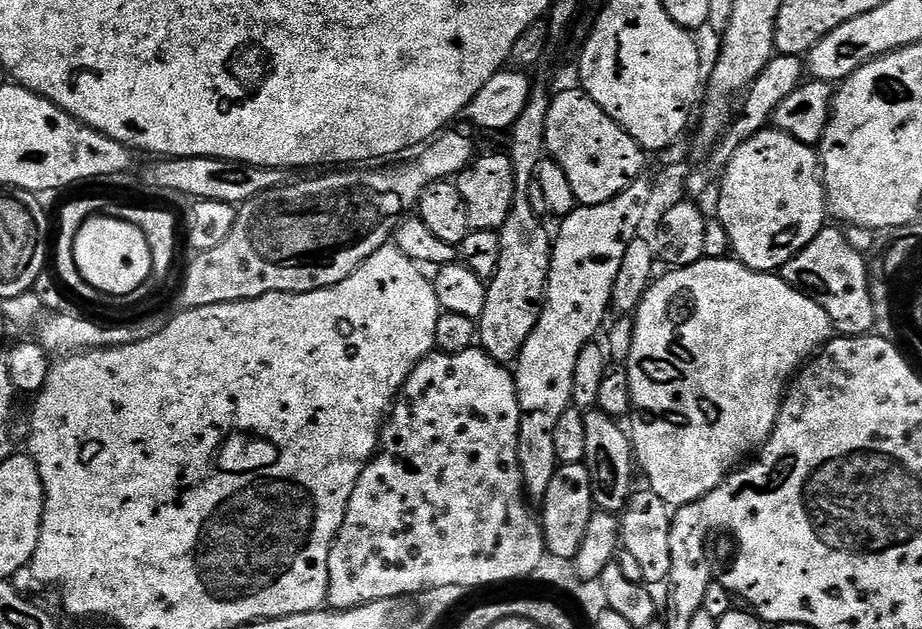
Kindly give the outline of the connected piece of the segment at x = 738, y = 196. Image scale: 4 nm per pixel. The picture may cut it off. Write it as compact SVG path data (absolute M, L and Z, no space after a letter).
M775 127L765 128L763 132L754 134L750 142L738 146L738 154L730 158L719 177L718 188L719 184L715 219L726 226L735 259L755 272L779 273L786 262L798 255L826 226L826 193L817 149L811 144L798 142L798 138L790 138L790 134Z

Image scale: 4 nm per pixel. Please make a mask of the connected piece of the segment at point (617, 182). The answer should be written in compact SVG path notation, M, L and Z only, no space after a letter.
M579 86L565 92L557 91L551 97L549 113L546 114L544 146L547 155L562 166L562 174L566 174L566 182L570 182L576 203L580 206L610 202L610 198L622 194L622 190L645 175L644 149Z

